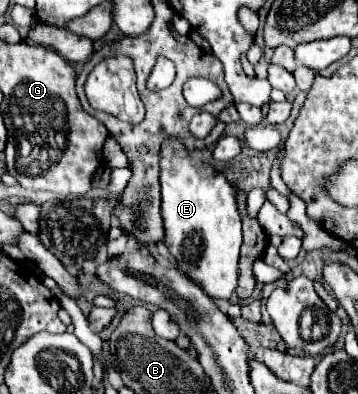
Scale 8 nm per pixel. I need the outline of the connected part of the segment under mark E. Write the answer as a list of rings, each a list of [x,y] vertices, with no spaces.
[[[167,140],[161,150],[161,194],[163,194],[161,216],[165,226],[165,246],[175,256],[177,266],[205,294],[211,294],[211,298],[229,300],[237,288],[237,276],[239,276],[237,264],[242,244],[242,220],[237,212],[235,190],[221,172],[213,170],[213,166],[191,160],[179,142]]]

